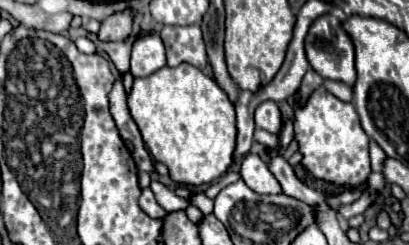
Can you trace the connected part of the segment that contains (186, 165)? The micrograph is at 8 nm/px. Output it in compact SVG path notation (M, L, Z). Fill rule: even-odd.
M194 65L162 67L148 77L136 77L128 93L128 109L136 121L144 145L148 147L154 161L164 163L170 169L170 177L178 185L202 187L216 181L232 165L232 153L236 147L236 113L226 93L216 85L214 79L206 77Z

